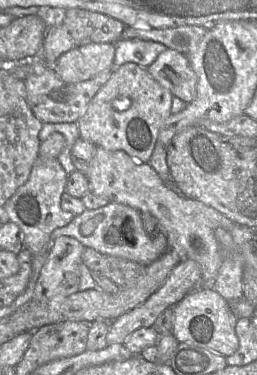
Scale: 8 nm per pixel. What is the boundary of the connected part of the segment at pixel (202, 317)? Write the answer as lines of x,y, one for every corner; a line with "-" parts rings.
211,286
192,290
173,306
172,333
179,343
189,343
228,357
239,348
235,332
238,317
228,303

